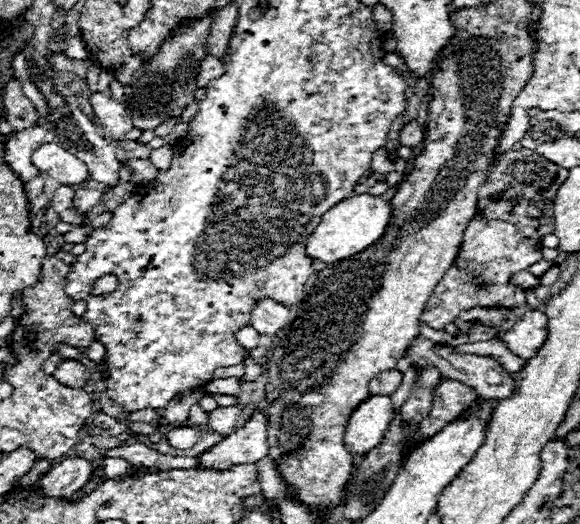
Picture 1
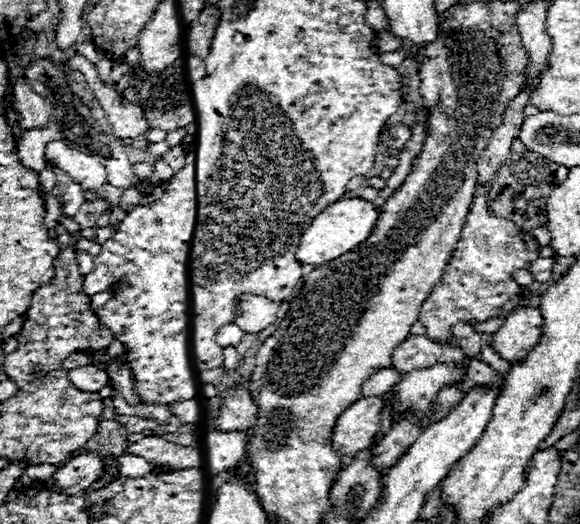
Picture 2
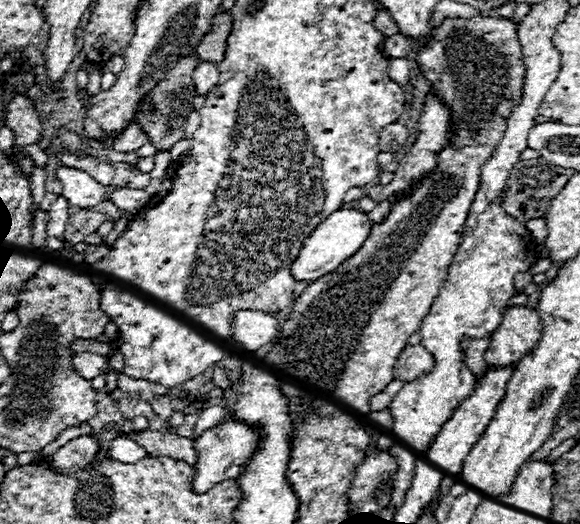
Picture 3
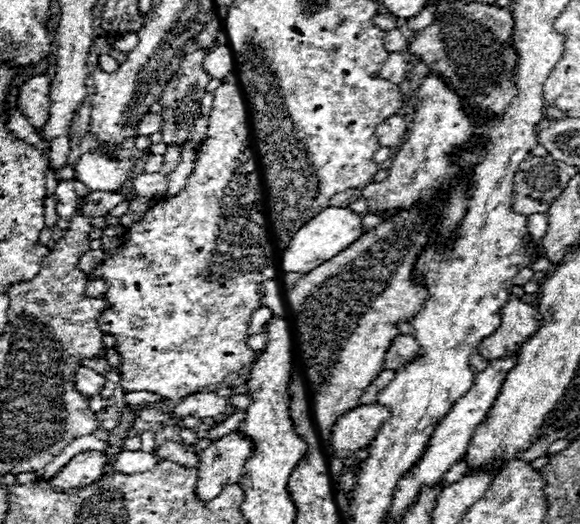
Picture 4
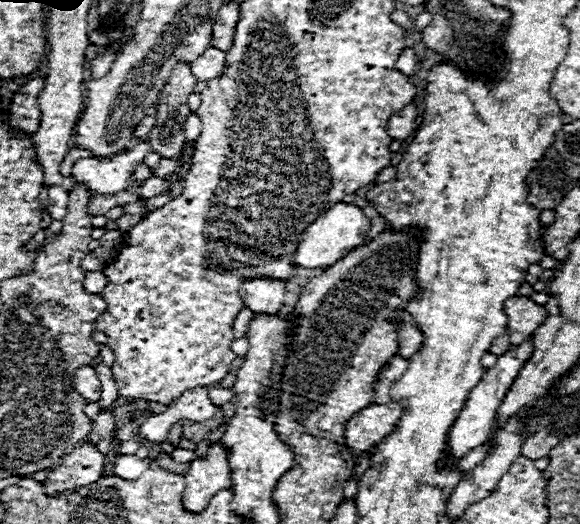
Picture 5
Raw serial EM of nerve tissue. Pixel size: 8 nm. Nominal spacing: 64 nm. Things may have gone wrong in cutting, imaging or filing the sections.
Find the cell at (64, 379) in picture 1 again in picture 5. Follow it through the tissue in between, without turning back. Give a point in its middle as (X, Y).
(88, 383)

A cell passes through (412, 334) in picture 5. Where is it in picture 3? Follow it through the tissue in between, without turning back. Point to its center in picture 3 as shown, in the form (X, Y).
(414, 360)

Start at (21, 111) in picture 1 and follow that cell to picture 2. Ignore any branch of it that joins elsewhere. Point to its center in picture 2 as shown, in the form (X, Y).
(32, 108)

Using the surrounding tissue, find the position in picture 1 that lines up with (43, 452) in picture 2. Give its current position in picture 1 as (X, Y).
(37, 452)

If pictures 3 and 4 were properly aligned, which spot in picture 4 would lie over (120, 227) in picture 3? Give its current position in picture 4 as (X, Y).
(131, 209)

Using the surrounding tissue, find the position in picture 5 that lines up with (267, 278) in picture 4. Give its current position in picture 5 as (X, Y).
(250, 284)

